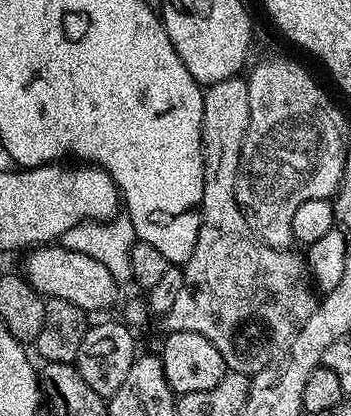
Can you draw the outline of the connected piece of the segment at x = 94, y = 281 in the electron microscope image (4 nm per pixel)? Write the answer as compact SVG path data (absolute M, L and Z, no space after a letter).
M54 243L30 249L23 258L22 275L27 277L33 290L37 290L45 298L73 302L73 306L88 314L103 312L119 300L121 284L109 274L101 262L85 254L75 253Z

